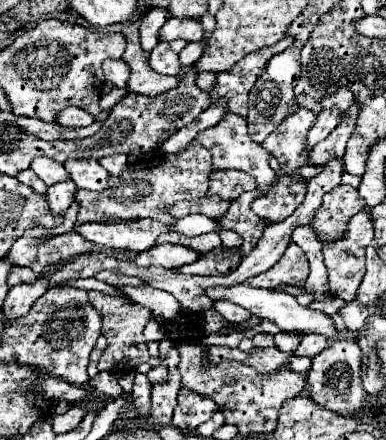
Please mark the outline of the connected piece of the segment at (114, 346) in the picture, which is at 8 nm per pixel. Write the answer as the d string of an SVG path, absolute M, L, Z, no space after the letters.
M87 292L89 302L97 312L103 316L103 336L107 338L107 348L103 350L103 356L99 360L101 372L113 372L123 374L129 370L135 370L139 364L149 362L151 366L159 364L159 358L151 358L147 352L147 342L143 338L143 328L151 320L151 310L135 304L135 302L123 302L121 298L107 296L101 292Z

